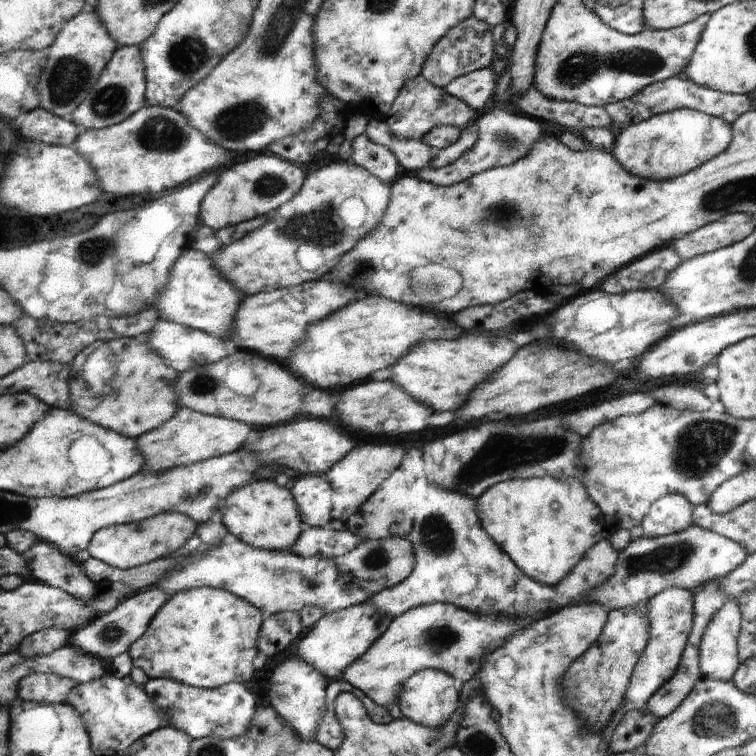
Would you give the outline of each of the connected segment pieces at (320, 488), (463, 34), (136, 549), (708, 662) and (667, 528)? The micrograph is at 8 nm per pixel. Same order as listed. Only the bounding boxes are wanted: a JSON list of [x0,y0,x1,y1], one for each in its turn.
[[290,475,334,527],[421,16,494,89],[87,513,198,571],[700,598,742,682],[642,493,695,536]]

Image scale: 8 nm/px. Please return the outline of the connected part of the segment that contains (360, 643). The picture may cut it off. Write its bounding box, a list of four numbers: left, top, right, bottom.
[295,601,392,680]

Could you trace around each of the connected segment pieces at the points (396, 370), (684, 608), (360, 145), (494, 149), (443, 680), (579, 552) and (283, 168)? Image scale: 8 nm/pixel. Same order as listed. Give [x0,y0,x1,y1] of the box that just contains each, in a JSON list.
[[390,334,520,412],[623,587,694,712],[349,134,401,183],[414,107,543,186],[400,670,460,728],[480,477,613,586],[199,152,304,231]]

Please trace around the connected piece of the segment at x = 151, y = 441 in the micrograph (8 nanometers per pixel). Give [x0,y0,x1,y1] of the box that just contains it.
[136,407,252,472]

